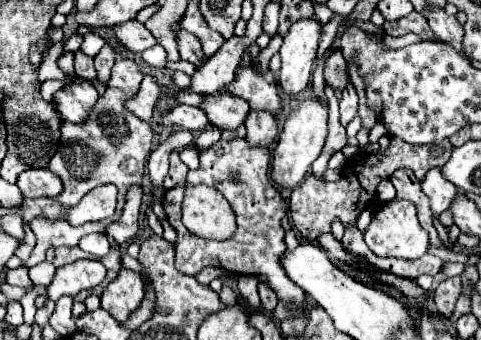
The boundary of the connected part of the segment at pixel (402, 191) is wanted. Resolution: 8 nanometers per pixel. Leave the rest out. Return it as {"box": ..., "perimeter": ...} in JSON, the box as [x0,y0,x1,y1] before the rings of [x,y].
{"box":[391,169,449,249],"perimeter":[[[397,169],[391,175],[391,183],[397,189],[397,197],[405,197],[405,199],[409,199],[409,201],[415,203],[419,221],[421,221],[423,229],[429,233],[429,237],[431,237],[431,245],[441,247],[441,249],[449,249],[449,247],[445,247],[445,243],[437,235],[437,229],[433,225],[433,213],[431,213],[431,207],[429,207],[429,199],[423,193],[421,181],[413,175],[413,171],[411,169]]]}

